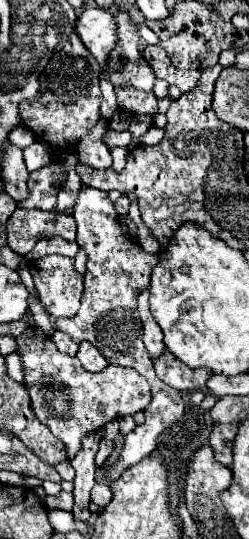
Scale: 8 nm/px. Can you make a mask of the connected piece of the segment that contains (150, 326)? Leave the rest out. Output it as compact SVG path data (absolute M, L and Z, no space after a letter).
M148 289L138 295L138 313L140 313L140 319L142 319L142 327L144 327L144 345L146 345L146 349L150 353L150 357L156 359L164 351L164 341L162 341L160 325L154 321L152 313L150 313L148 297L150 297Z

